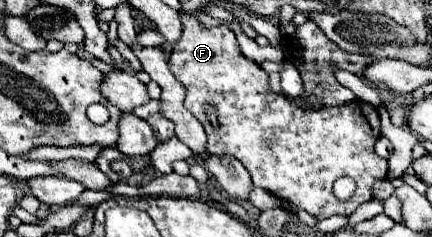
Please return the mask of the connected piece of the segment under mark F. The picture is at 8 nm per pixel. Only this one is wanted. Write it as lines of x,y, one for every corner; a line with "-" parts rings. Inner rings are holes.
186,16
182,38
174,46
174,52
170,56
170,70
186,88
184,106
200,120
208,134
208,150
212,154
230,154
238,158
250,172
254,186
292,202
296,208
306,210
314,218
324,220
334,214
350,216
362,202
368,202
372,198
372,184
376,180
386,178
388,162
374,152
374,142
380,136
380,116
374,106
360,100
352,100
344,106
310,108
300,106
284,94
276,94
268,84
268,74
258,64
240,54
238,40
230,28
218,26
204,30
194,18
-
206,104
212,104
216,108
218,128
214,128
204,116
-
342,176
350,176
358,184
356,194
350,202
340,202
332,194
332,184

